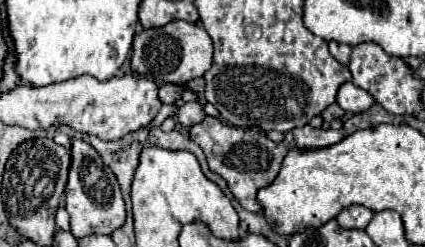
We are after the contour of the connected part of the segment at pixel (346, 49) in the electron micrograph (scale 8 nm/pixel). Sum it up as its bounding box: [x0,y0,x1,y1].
[329,41,351,65]

